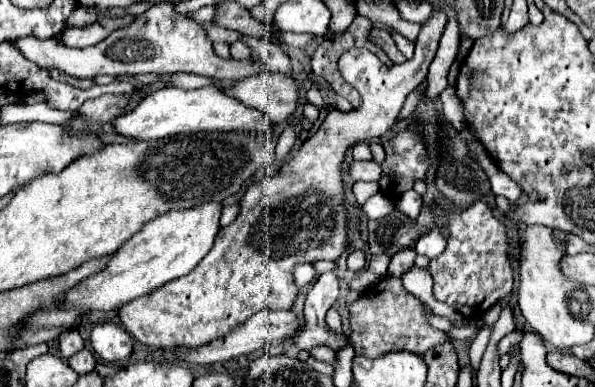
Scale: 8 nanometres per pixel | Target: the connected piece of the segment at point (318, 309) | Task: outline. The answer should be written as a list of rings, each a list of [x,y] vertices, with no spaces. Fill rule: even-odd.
[[[333,272],[321,274],[313,282],[305,296],[305,322],[295,338],[295,344],[303,350],[313,350],[315,346],[329,346],[335,352],[349,344],[347,336],[336,336],[325,324],[325,314],[329,306],[335,304],[339,296],[339,280]]]

